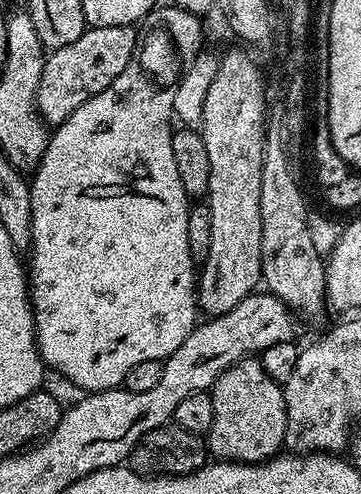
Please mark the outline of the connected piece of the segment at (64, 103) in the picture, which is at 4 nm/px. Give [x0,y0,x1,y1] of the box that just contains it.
[35,26,137,127]

